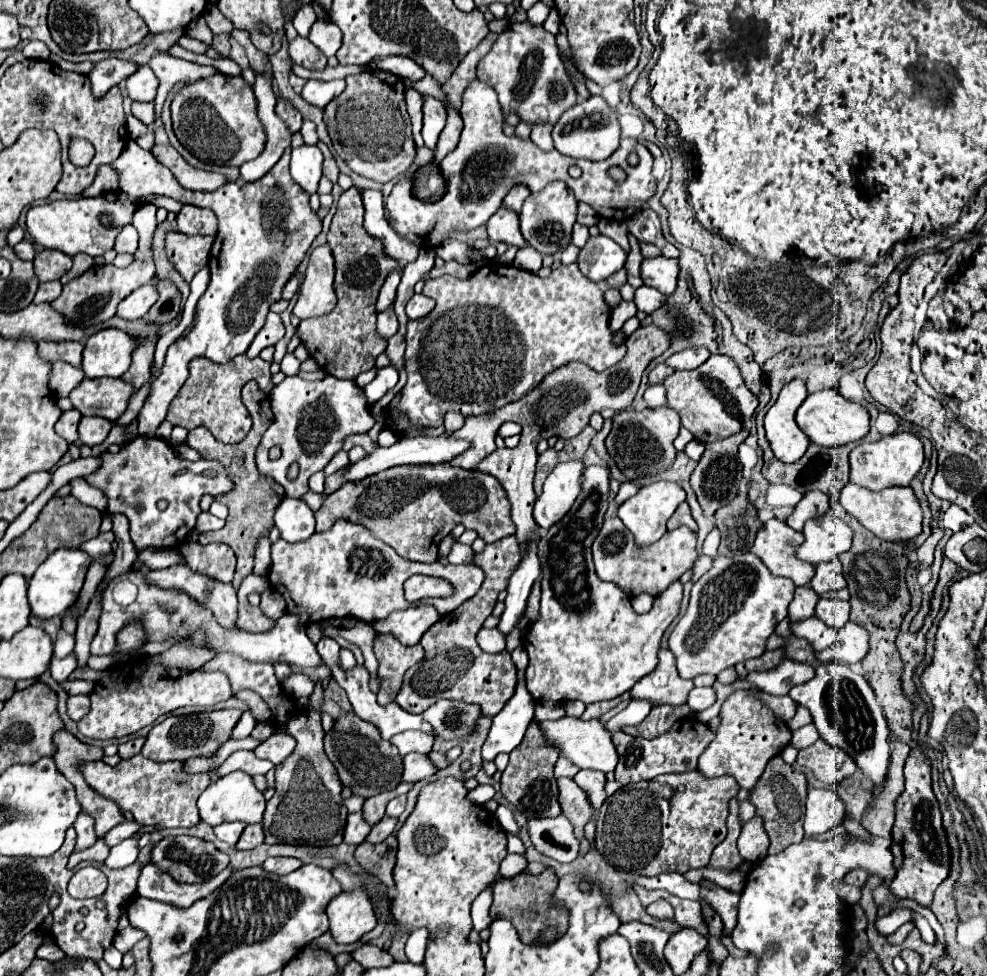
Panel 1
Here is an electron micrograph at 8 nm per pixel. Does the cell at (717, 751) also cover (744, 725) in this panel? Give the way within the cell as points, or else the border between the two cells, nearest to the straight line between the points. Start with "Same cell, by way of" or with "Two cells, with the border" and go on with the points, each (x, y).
Same cell, by way of (724, 745), (745, 738)

